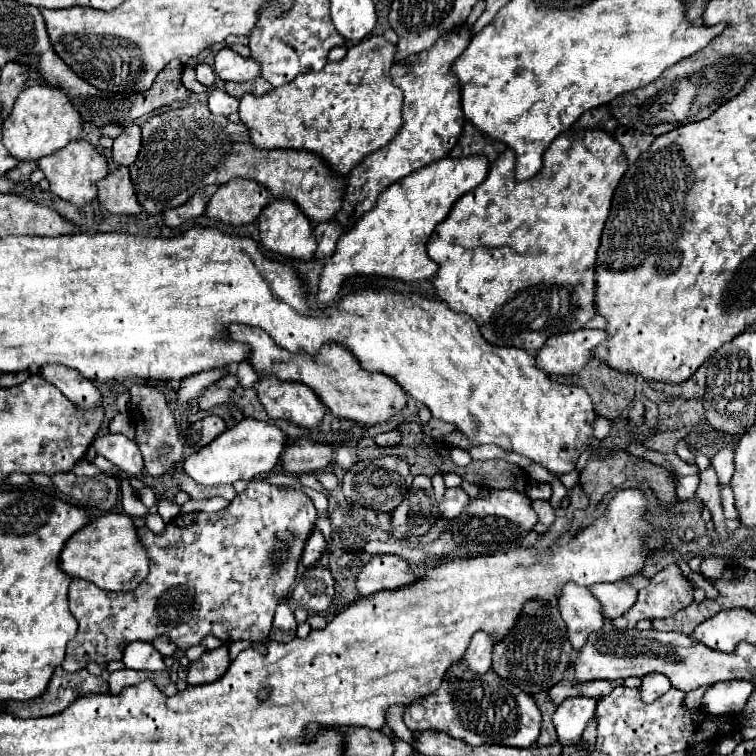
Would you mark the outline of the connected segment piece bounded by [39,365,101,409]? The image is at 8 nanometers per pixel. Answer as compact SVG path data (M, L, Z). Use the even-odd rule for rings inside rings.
M45 365L39 369L39 373L81 409L97 407L101 401L99 389L89 379L81 377L81 373L75 369L69 369L65 365Z

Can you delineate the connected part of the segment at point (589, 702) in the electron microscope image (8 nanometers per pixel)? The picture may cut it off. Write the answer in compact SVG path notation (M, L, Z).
M569 697L557 707L553 723L563 745L571 745L581 739L585 725L595 715L595 705L597 701L589 697Z

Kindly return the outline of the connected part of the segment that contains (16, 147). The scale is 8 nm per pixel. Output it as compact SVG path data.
M35 85L27 87L19 95L11 115L5 119L3 143L9 149L9 153L13 153L13 157L17 157L19 161L37 161L39 157L51 155L53 151L75 141L83 131L83 123L85 121L81 113L73 107L63 89L51 85Z

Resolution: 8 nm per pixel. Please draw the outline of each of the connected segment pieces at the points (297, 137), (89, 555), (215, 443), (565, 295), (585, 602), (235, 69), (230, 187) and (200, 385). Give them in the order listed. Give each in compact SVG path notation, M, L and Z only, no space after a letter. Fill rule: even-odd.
M369 35L357 45L353 45L347 55L337 63L327 63L317 73L301 73L289 85L277 87L261 97L247 93L241 99L239 115L247 125L251 141L255 147L263 149L303 149L317 153L323 157L333 173L347 175L367 153L373 153L385 147L403 127L401 107L403 107L403 91L391 81L391 67L395 63L395 45L391 45L385 37Z
M109 513L95 517L67 541L61 553L61 569L71 577L87 579L105 591L133 591L149 575L149 557L137 539L137 529L131 517Z
M247 417L241 419L237 425L233 425L231 429L227 429L225 433L221 433L209 445L205 445L203 449L187 457L183 461L183 469L191 479L195 479L201 485L223 485L223 483L231 485L239 479L251 481L255 477L273 471L285 443L287 443L287 435L279 427Z
M567 129L565 133L561 133L553 141L553 145L547 149L541 173L537 173L537 177L531 177L529 181L517 181L515 179L515 151L505 149L505 153L501 153L501 157L497 157L497 161L491 163L487 179L479 187L475 187L473 191L465 193L453 205L447 219L433 231L433 235L427 243L429 257L435 263L439 263L439 273L435 277L435 289L437 289L439 299L445 301L451 311L461 311L461 313L471 315L477 321L483 337L493 345L511 345L511 347L523 347L525 351L539 351L541 345L551 335L555 335L555 329L557 329L557 335L561 335L565 331L583 329L597 315L597 309L595 309L597 249L599 249L599 241L601 241L605 221L609 217L615 187L619 185L625 171L627 171L627 159L623 155L623 149L621 149L619 141L611 133L601 131L601 129Z
M565 583L557 597L557 605L563 621L567 623L569 641L573 649L579 649L581 645L585 645L585 637L601 629L601 625L605 623L601 605L599 601L593 599L587 587Z
M223 47L221 51L217 51L213 69L215 69L217 77L221 77L223 81L237 81L237 83L241 83L241 81L259 77L257 61L253 61L251 57L243 59L235 51L231 51L229 47Z
M231 179L227 181L225 185L221 185L215 195L209 199L209 205L207 205L207 215L209 217L215 217L215 219L221 219L225 223L233 223L233 225L245 225L245 223L251 223L259 217L259 213L263 211L263 207L273 199L271 191L267 187L263 187L261 183L257 181L251 181L251 179Z
M213 369L213 371L205 371L205 373L197 373L197 377L187 377L185 381L179 383L177 389L177 401L179 403L187 403L191 399L197 399L197 395L201 391L205 391L207 387L211 387L213 383L217 383L219 379L223 379L229 371L227 369Z

